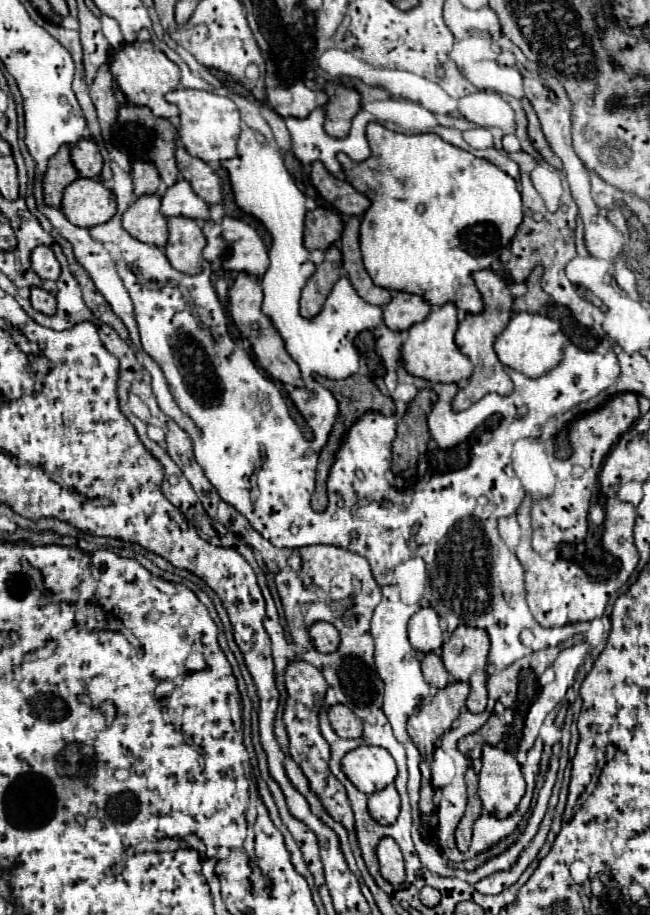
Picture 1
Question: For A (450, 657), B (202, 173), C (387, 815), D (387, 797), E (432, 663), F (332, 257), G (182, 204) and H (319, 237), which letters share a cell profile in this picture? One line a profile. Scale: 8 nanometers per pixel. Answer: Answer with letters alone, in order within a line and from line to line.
A
B
C D
E
F
G
H

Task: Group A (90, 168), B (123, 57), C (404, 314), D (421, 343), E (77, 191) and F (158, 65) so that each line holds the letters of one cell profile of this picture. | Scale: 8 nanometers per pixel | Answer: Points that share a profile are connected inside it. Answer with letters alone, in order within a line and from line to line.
A
B F
C
D
E

